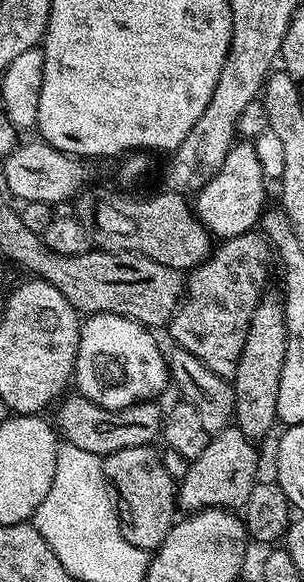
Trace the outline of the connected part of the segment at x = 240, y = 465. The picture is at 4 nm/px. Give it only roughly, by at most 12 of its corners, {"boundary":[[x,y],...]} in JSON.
{"boundary":[[231,424],[177,483],[183,511],[245,507],[258,450]]}

